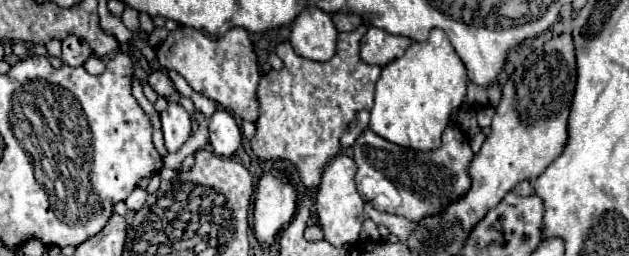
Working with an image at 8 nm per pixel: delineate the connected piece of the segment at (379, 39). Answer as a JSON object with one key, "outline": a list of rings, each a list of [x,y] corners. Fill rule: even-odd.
{"outline":[[[370,27],[360,41],[360,57],[370,65],[388,65],[390,61],[404,55],[412,39],[402,35],[390,35],[378,27]]]}

